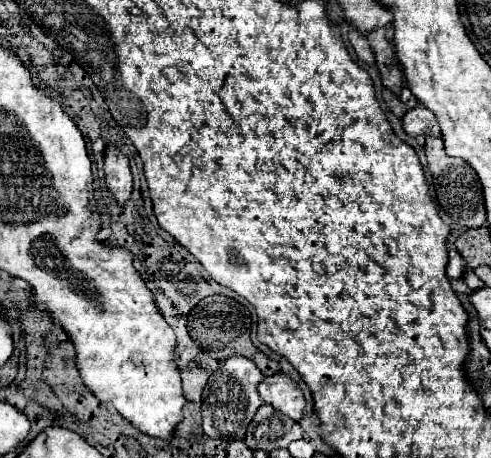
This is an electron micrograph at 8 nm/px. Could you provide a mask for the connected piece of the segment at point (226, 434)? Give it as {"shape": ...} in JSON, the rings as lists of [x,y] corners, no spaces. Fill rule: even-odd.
{"shape":[[[230,357],[210,375],[204,393],[202,393],[202,429],[212,439],[222,441],[242,441],[248,429],[248,423],[254,419],[262,399],[258,395],[258,383],[262,381],[258,367],[244,357]]]}

